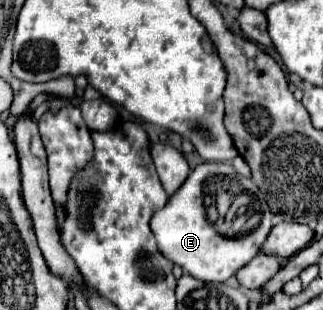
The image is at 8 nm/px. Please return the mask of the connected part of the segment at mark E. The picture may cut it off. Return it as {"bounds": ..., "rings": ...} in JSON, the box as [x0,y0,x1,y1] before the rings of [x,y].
{"bounds":[151,163,271,283],"rings":[[[201,163],[197,165],[189,177],[185,179],[183,187],[179,187],[173,197],[167,199],[167,205],[157,209],[151,219],[151,231],[157,239],[159,251],[169,257],[173,263],[181,265],[185,273],[193,275],[195,279],[201,279],[205,283],[223,283],[231,275],[237,273],[243,265],[247,265],[257,253],[259,245],[265,241],[269,229],[271,229],[271,219],[263,217],[259,227],[253,229],[247,235],[221,235],[213,229],[213,225],[207,221],[205,215],[205,205],[203,205],[203,181],[211,175],[227,175],[235,173],[229,163]]]}

